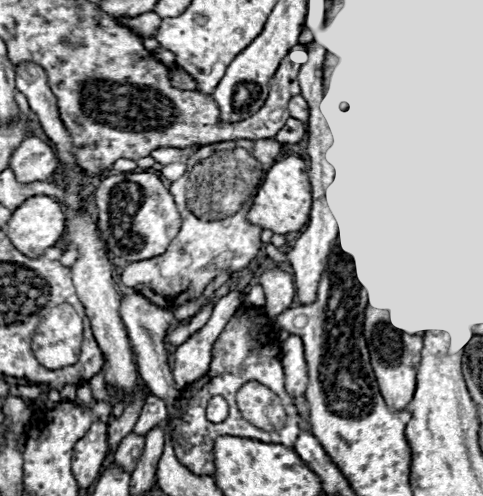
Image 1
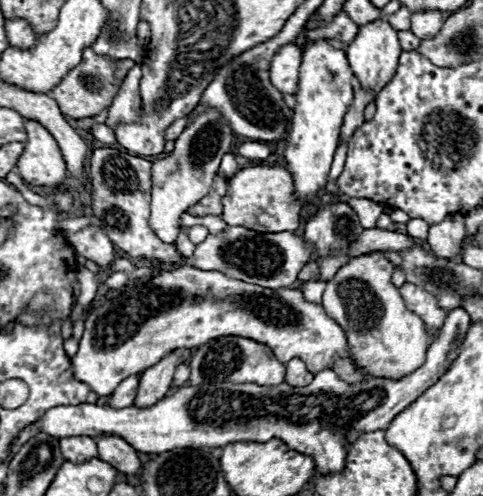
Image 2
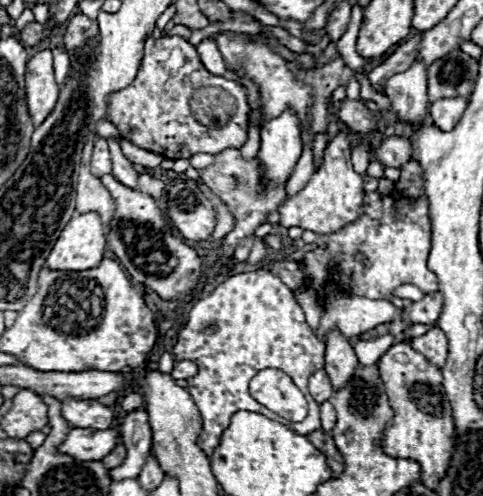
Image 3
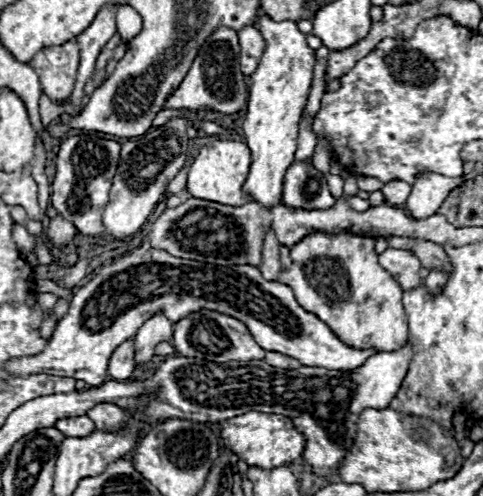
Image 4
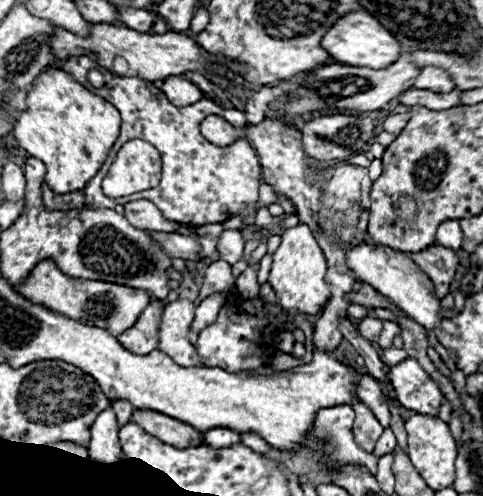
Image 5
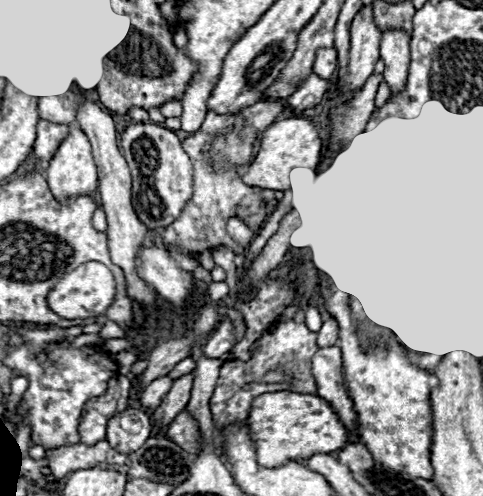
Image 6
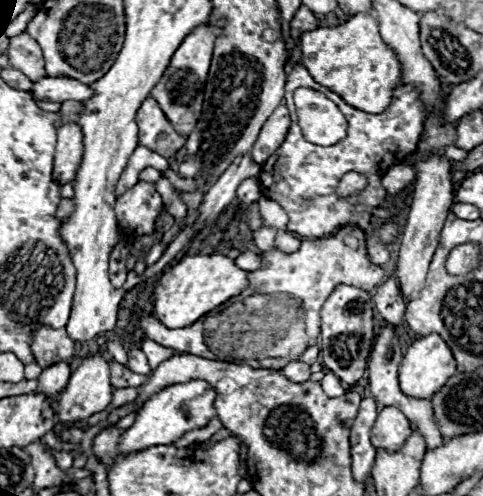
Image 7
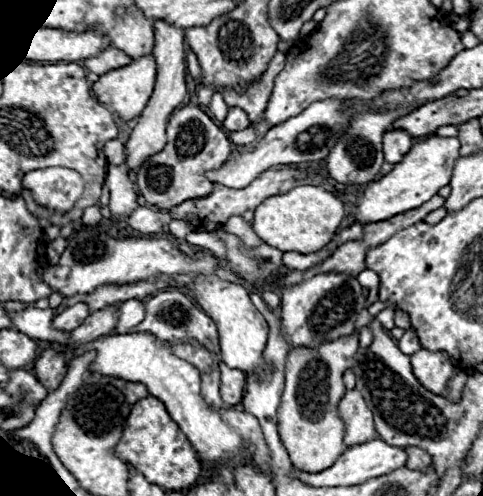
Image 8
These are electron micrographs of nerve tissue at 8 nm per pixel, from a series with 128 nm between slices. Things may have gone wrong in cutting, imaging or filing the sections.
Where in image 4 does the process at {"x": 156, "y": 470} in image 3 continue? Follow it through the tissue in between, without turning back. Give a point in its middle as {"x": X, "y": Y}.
{"x": 122, "y": 367}

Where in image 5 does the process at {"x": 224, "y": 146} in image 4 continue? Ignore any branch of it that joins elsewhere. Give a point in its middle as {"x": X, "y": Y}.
{"x": 297, "y": 272}

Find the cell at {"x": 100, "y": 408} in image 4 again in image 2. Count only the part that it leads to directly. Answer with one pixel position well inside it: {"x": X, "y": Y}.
{"x": 119, "y": 453}

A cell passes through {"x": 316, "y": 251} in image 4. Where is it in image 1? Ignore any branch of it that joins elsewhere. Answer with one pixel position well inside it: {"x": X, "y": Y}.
{"x": 396, "y": 364}

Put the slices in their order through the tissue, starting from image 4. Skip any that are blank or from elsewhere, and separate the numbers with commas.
4, 2, 8, 6, 1, 7, 5, 3

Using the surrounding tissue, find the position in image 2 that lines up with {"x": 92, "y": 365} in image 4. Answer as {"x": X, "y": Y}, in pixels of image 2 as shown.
{"x": 106, "y": 379}

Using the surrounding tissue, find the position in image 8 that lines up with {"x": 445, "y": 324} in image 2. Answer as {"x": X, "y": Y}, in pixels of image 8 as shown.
{"x": 378, "y": 444}

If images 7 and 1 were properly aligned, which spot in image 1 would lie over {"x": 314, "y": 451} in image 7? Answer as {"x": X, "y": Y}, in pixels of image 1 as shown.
{"x": 105, "y": 106}

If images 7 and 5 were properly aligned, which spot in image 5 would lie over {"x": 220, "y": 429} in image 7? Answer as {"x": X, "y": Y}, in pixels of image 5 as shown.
{"x": 435, "y": 244}

